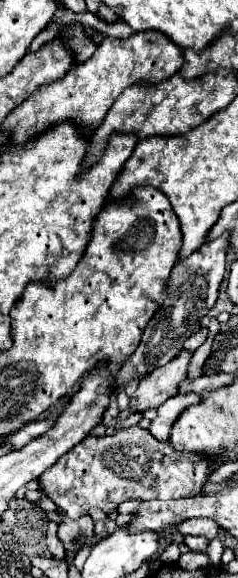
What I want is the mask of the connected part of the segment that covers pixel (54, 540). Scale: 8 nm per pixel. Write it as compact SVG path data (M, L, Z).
M55 522L49 524L49 528L47 528L47 548L49 548L49 552L55 560L63 560L65 548L63 548L61 540L57 538L57 528L59 528L59 524L55 524Z

